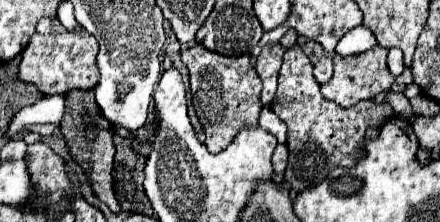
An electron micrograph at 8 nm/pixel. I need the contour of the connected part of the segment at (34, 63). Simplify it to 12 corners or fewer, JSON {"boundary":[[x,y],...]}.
{"boundary":[[41,20],[19,78],[45,96],[91,90],[99,44]]}

